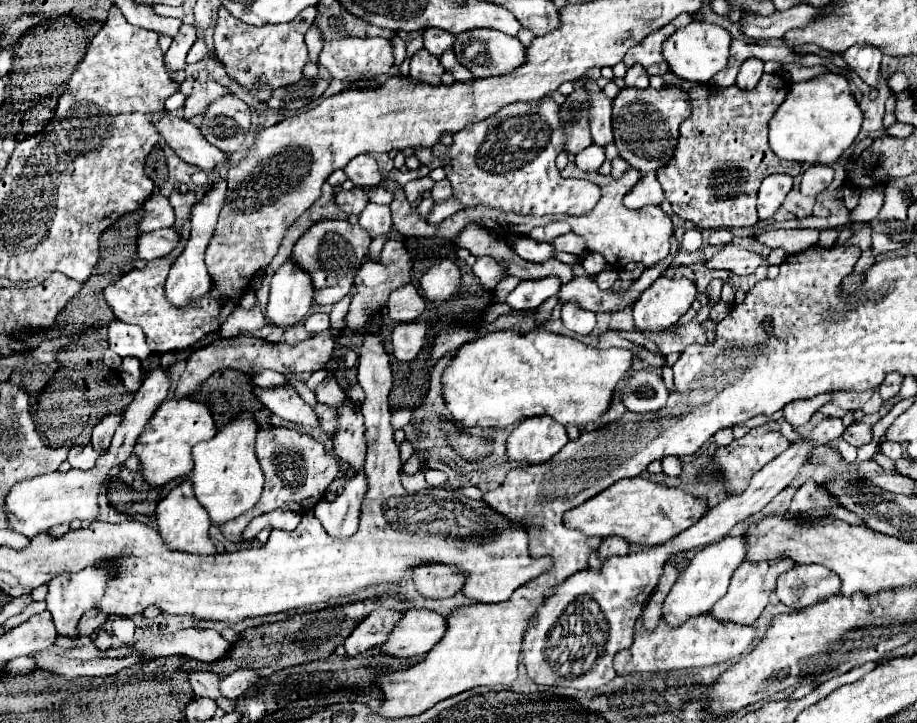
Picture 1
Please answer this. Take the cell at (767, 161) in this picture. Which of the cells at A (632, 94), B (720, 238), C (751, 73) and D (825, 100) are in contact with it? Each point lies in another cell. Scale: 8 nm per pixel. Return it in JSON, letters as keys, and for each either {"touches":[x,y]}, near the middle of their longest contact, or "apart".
{"A":{"touches":[678,133]},"B":{"touches":[720,228]},"C":{"touches":[750,88]},"D":{"touches":[768,132]}}

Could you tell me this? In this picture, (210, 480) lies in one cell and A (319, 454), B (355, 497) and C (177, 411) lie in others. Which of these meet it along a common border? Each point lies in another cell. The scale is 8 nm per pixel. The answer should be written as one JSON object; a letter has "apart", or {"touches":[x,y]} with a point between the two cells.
{"A":{"touches":[263,476]},"B":"apart","C":{"touches":[194,446]}}

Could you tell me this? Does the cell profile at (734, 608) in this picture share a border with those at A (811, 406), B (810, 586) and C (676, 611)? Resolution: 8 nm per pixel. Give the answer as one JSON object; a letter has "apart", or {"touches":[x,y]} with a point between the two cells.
{"A":"apart","B":{"touches":[779,576]},"C":{"touches":[727,587]}}

